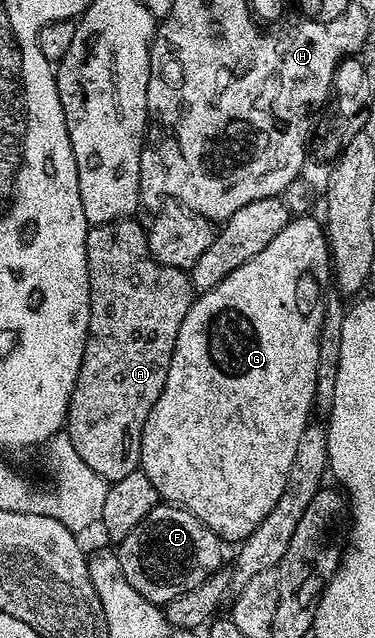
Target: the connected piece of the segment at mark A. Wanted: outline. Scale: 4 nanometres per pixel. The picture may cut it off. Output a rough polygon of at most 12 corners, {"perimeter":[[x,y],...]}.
{"perimeter":[[127,218],[86,233],[90,321],[64,425],[107,482],[196,299]]}

